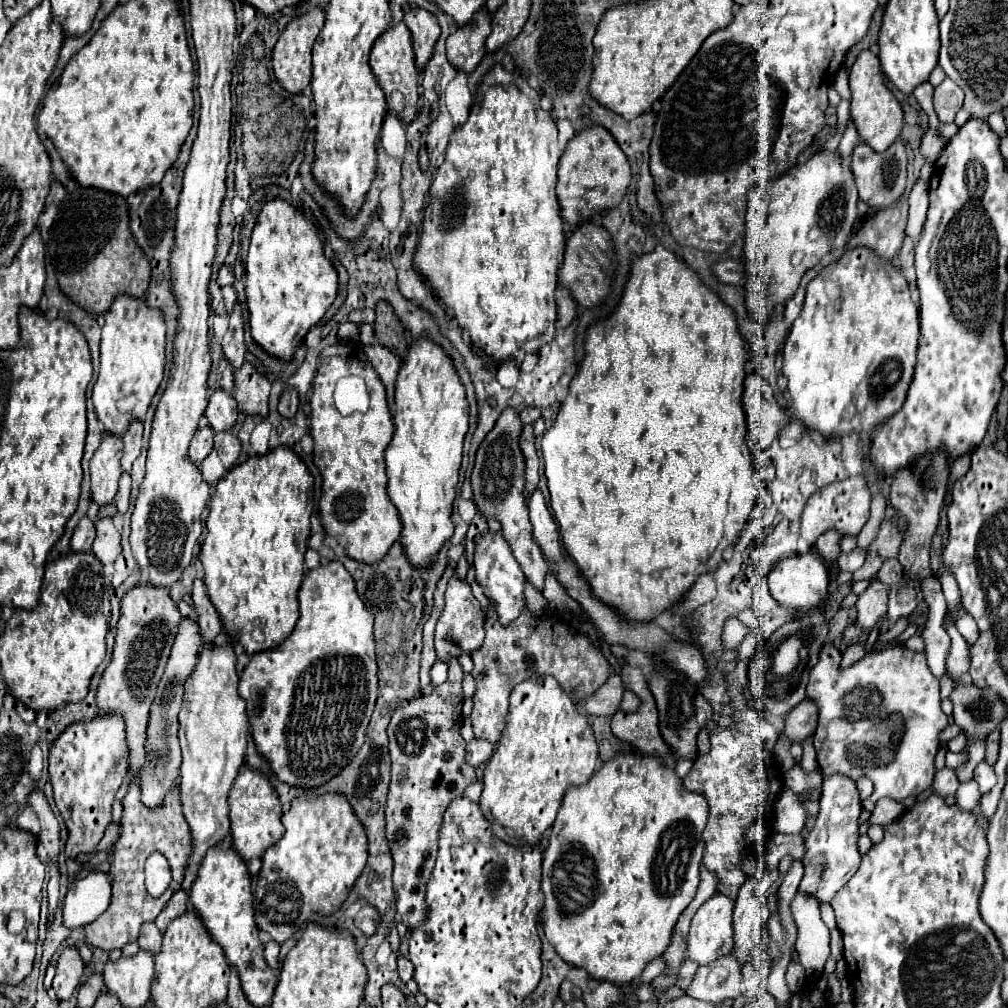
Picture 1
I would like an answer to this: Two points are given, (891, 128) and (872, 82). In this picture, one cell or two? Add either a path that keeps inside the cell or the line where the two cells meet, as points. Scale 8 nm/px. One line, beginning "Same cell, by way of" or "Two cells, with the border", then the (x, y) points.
Same cell, by way of (884, 103)

